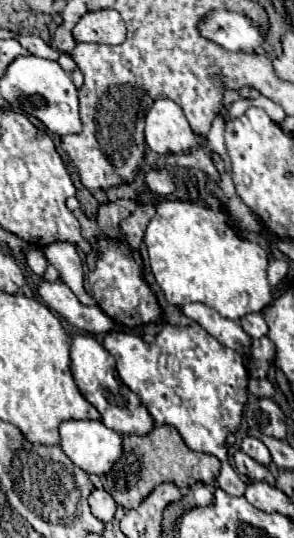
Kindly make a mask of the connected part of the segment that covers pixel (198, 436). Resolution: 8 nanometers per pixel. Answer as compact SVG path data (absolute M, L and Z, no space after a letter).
M166 323L151 344L134 334L108 332L104 348L114 356L122 382L140 396L154 422L158 426L176 426L190 450L214 454L222 462L220 476L216 478L218 486L228 494L242 496L246 482L234 472L226 454L226 436L238 430L248 400L250 374L242 356L222 346L200 324L172 326Z

